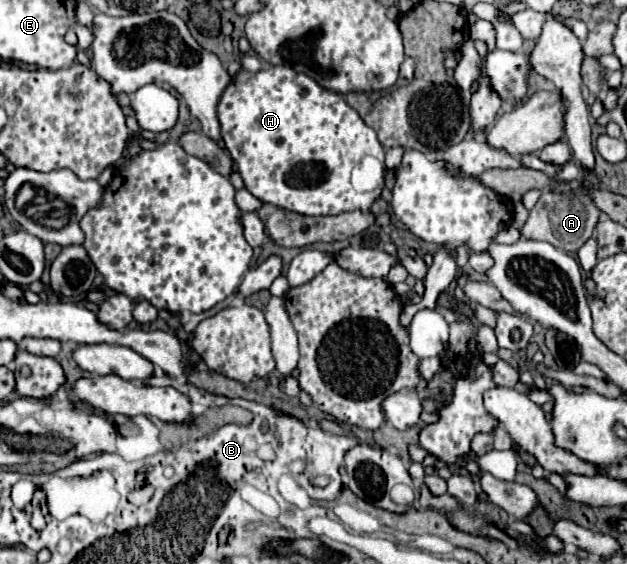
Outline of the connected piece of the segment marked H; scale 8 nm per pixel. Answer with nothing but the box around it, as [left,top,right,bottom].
[218,66,384,216]

